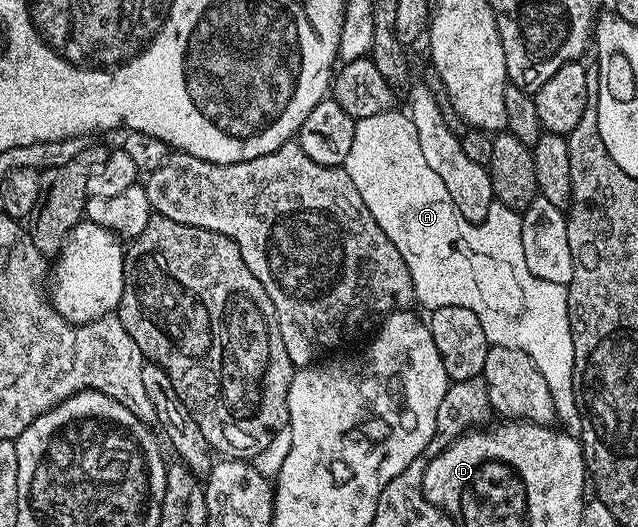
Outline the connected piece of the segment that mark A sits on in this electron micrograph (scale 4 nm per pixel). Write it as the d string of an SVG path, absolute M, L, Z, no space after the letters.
M376 116L357 117L352 150L348 150L344 167L380 228L388 234L396 250L400 250L410 271L415 301L419 305L422 303L426 310L464 306L480 318L480 326L484 326L484 334L491 345L524 350L524 354L536 362L552 394L557 423L571 434L581 433L582 415L574 393L574 351L568 322L567 285L544 282L544 278L532 274L524 260L522 218L515 209L495 202L484 219L477 222L466 220L456 202L452 202L452 194L448 194L448 186L444 186L440 174L436 174L436 170L428 166L424 154L420 154L418 137L413 134L378 136L378 123L380 120Z

